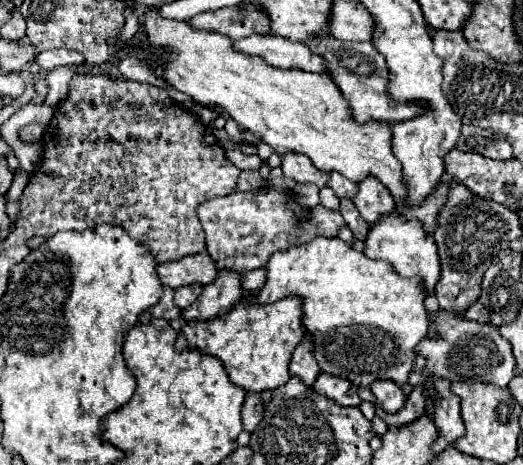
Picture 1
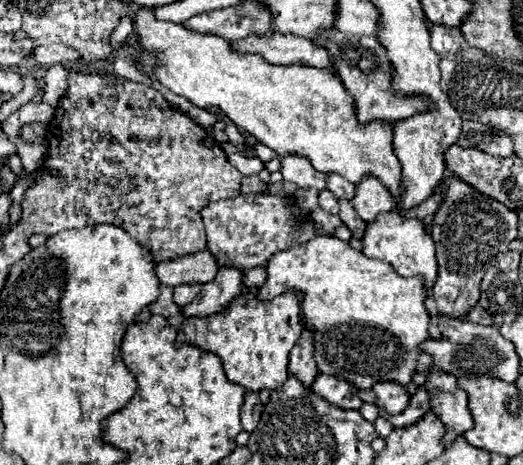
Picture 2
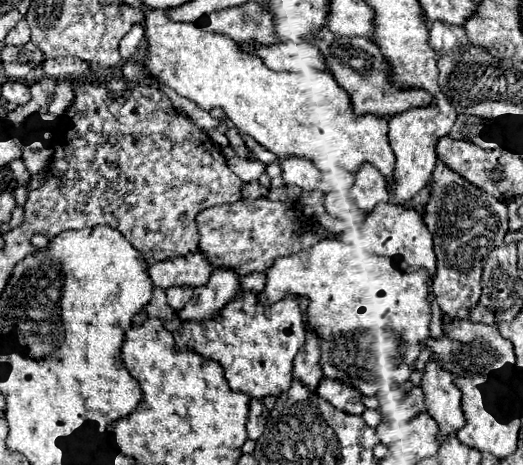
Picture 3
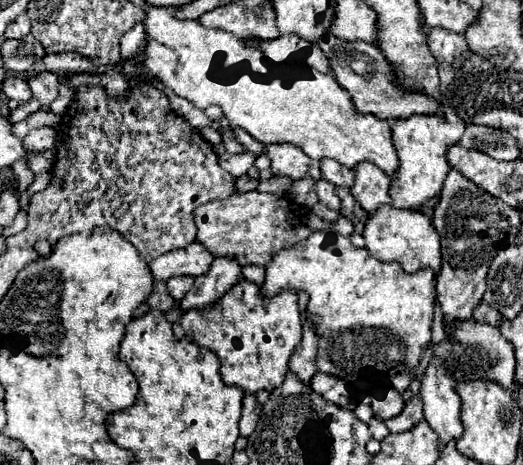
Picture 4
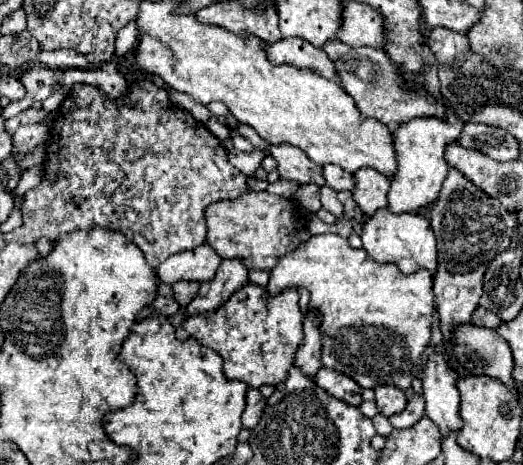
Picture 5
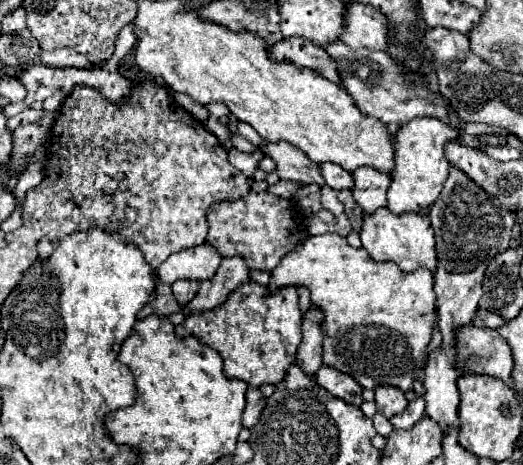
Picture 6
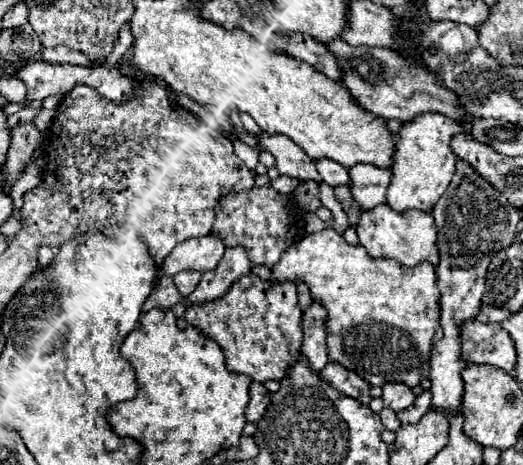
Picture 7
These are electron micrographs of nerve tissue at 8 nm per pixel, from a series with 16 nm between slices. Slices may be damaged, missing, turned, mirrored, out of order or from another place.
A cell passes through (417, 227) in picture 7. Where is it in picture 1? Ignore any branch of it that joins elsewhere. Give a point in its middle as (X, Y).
(412, 254)

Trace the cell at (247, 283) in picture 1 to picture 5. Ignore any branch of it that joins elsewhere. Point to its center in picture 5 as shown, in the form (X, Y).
(261, 278)

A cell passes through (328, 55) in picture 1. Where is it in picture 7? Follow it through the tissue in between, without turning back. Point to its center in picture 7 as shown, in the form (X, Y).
(384, 84)

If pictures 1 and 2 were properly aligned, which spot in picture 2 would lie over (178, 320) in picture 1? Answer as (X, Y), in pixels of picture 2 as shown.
(177, 319)

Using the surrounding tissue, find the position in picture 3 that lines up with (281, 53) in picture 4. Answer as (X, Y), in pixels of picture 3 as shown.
(282, 60)

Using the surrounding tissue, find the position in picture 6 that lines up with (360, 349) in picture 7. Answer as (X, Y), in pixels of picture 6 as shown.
(356, 351)

